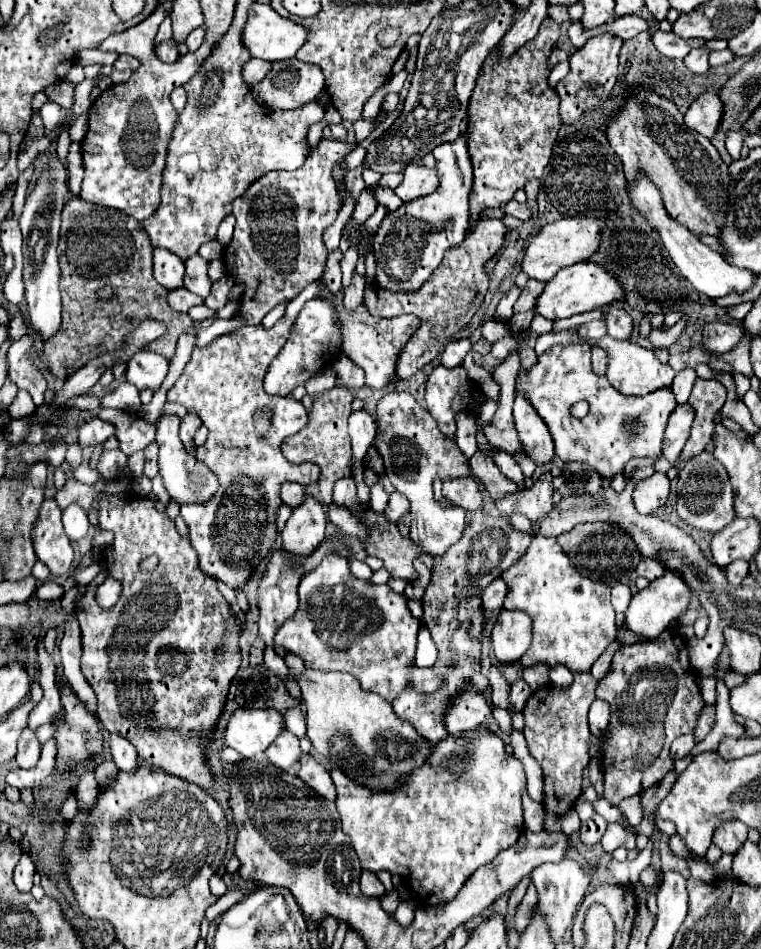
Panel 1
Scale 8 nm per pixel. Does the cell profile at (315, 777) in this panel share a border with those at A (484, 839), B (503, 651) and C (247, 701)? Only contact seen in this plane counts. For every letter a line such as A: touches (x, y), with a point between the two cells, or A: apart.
A: touches (333, 784)
B: apart
C: apart

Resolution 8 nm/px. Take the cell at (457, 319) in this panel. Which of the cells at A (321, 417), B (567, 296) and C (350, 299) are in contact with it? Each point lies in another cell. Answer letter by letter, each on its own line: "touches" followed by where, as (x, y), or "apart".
A: apart
B: apart
C: touches (362, 294)

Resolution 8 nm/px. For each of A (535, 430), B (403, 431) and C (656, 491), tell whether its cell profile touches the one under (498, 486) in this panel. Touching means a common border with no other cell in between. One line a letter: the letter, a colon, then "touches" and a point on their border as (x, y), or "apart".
A: apart
B: touches (469, 465)
C: apart

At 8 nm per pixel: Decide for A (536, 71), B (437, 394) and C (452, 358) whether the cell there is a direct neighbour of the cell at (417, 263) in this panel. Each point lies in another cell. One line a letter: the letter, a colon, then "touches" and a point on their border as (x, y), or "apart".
A: touches (472, 176)
B: apart
C: apart

